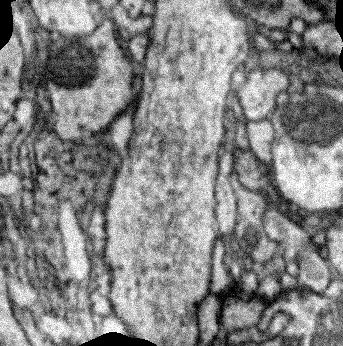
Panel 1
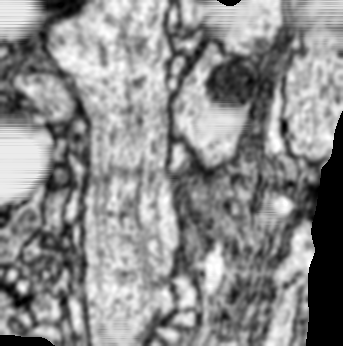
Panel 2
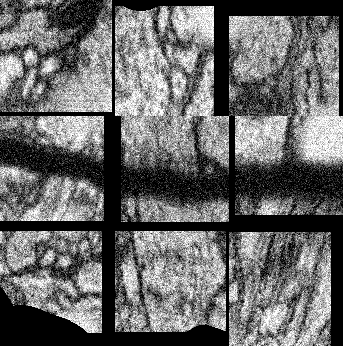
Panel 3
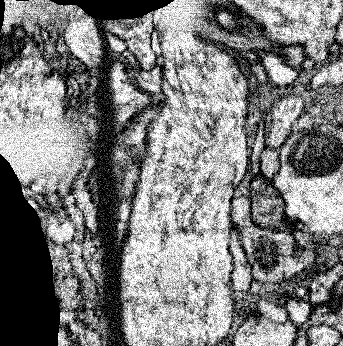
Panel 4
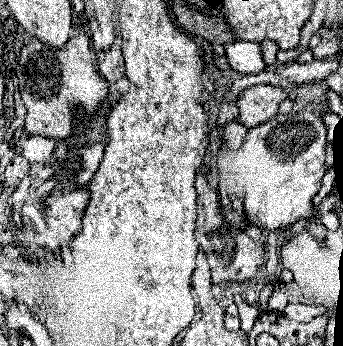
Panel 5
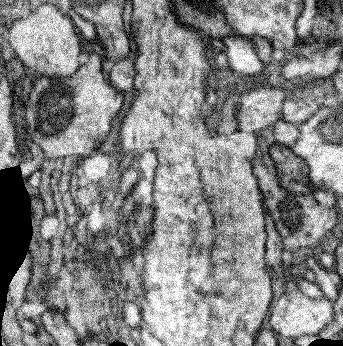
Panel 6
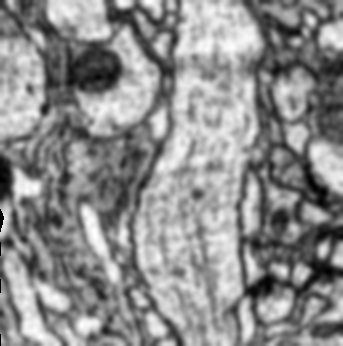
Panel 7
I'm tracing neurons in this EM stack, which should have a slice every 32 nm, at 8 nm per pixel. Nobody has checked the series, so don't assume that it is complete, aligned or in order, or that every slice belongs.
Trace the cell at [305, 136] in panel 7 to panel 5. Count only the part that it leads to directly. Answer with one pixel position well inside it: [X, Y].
[235, 134]

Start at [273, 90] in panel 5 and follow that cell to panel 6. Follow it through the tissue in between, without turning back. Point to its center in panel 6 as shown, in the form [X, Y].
[259, 109]

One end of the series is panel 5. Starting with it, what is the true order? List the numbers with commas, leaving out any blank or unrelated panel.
5, 6, 4, 7, 1, 3, 2

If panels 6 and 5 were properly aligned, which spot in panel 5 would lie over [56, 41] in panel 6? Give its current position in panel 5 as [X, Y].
[51, 9]

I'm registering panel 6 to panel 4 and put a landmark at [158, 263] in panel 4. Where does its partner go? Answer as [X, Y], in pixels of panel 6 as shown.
[191, 246]

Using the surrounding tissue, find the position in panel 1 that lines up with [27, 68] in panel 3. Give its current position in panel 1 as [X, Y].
[300, 33]

